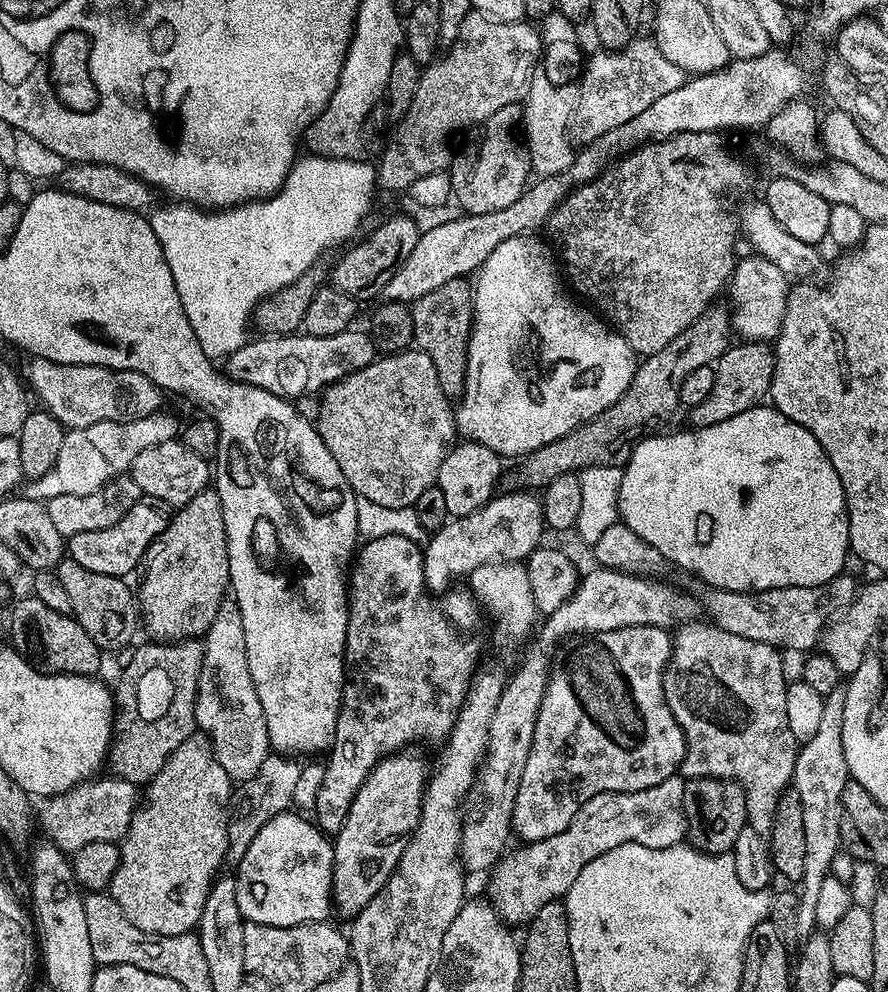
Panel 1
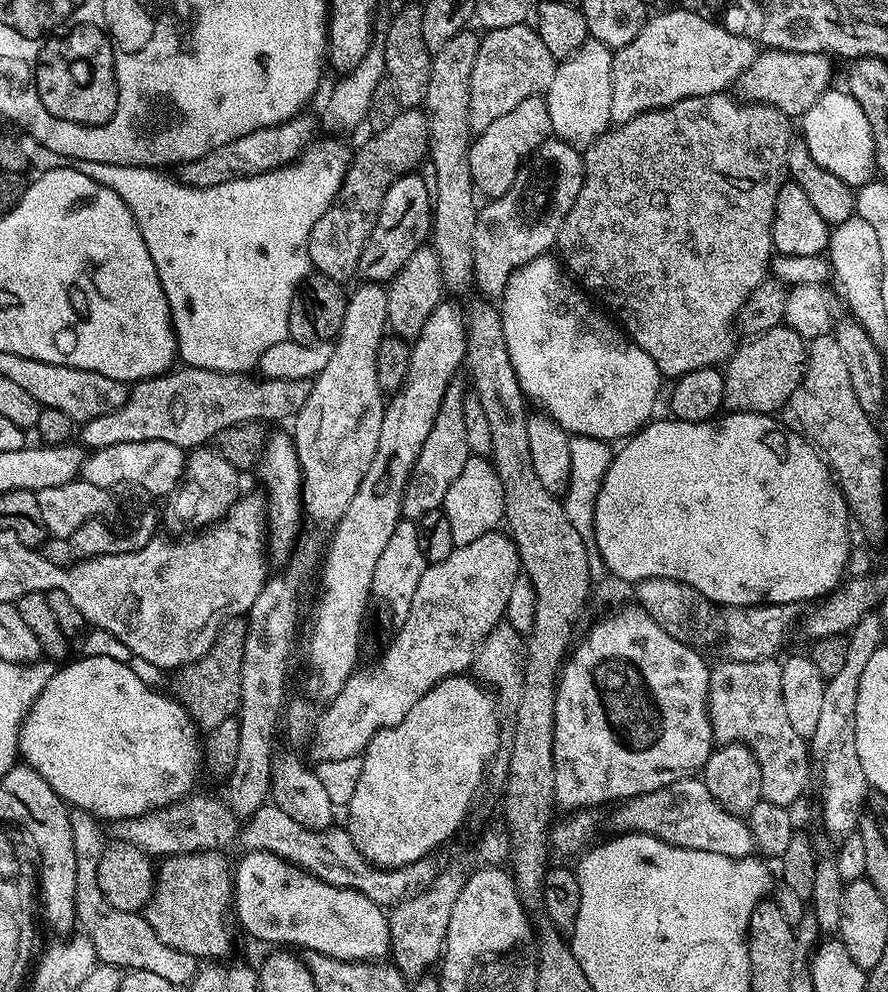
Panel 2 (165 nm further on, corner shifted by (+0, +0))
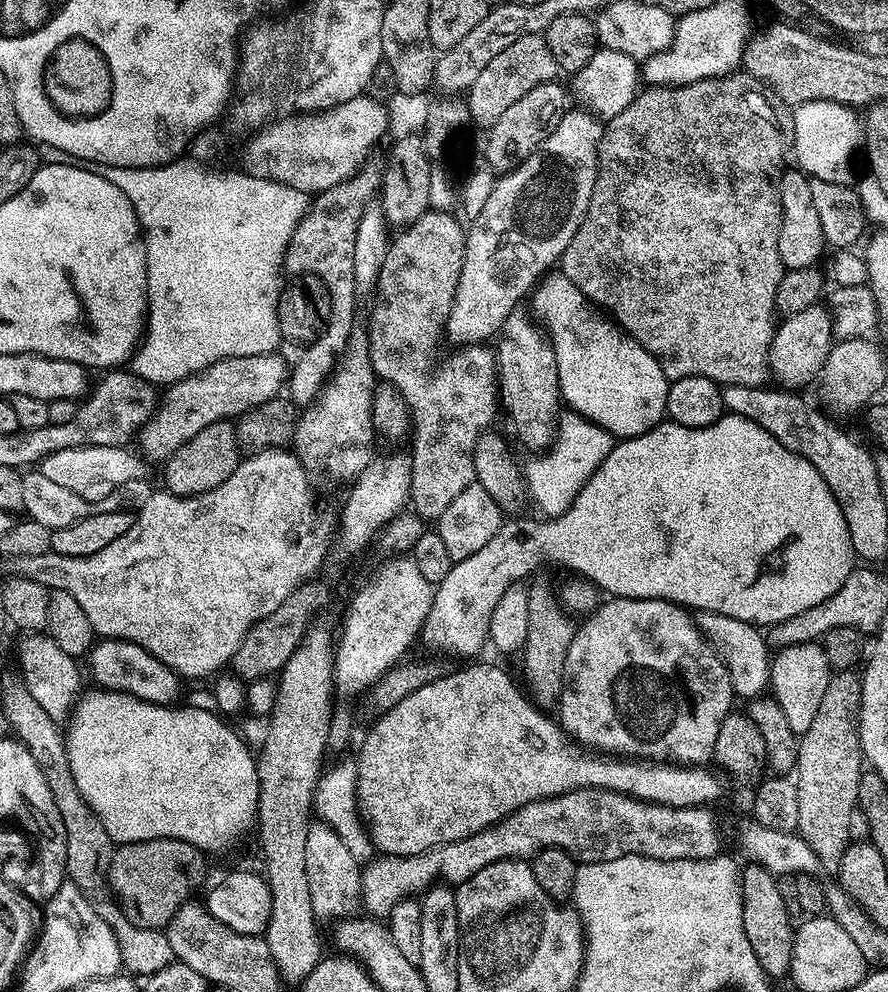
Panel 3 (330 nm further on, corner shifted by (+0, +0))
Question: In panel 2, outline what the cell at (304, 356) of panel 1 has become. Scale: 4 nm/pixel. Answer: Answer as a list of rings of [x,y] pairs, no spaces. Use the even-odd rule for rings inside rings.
[[[180,366],[163,376],[135,381],[131,385],[126,402],[118,406],[118,410],[110,410],[110,414],[102,414],[102,418],[86,420],[79,425],[78,440],[88,450],[118,446],[122,442],[158,442],[159,440],[174,442],[174,446],[191,450],[207,445],[218,433],[230,426],[269,422],[268,420],[289,419],[288,421],[291,421],[299,417],[311,389],[311,383],[306,380],[265,380],[252,374],[214,372]]]

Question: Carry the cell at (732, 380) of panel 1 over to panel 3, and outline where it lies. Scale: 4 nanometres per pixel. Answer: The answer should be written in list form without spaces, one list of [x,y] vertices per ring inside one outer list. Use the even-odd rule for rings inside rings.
[[[823,303],[809,306],[799,314],[783,317],[779,321],[768,355],[771,375],[775,379],[777,376],[785,389],[800,390],[803,384],[810,383],[815,376],[817,379],[823,373],[824,363],[833,343],[832,313]]]

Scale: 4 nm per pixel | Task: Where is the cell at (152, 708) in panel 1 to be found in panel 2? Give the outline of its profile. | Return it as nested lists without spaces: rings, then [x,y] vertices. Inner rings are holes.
[[[240,618],[225,619],[220,638],[202,659],[179,669],[175,699],[183,705],[200,730],[217,728],[222,722],[233,719],[240,711],[240,687],[242,686],[242,654],[246,624]]]

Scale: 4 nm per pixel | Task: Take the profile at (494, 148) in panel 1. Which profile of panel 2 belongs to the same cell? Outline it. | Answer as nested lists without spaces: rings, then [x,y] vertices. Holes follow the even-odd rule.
[[[544,96],[526,98],[526,102],[518,102],[514,110],[490,122],[490,126],[486,126],[486,130],[482,130],[473,139],[470,150],[470,172],[473,185],[483,195],[485,192],[485,197],[488,198],[506,194],[506,190],[510,190],[514,178],[520,173],[528,157],[536,151],[543,140],[549,139],[551,130],[550,110]]]

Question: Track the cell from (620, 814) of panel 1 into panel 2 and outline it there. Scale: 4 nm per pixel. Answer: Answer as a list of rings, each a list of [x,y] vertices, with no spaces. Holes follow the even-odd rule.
[[[703,779],[679,780],[671,784],[669,788],[659,788],[641,796],[633,796],[631,800],[627,801],[627,804],[621,805],[619,808],[621,809],[613,814],[612,822],[618,828],[616,830],[621,833],[645,832],[648,836],[656,836],[662,842],[682,846],[686,850],[710,850],[710,854],[726,854],[730,858],[739,860],[753,855],[754,841],[752,831],[748,828],[747,819],[722,810],[722,806],[710,794],[710,790],[706,790]]]

